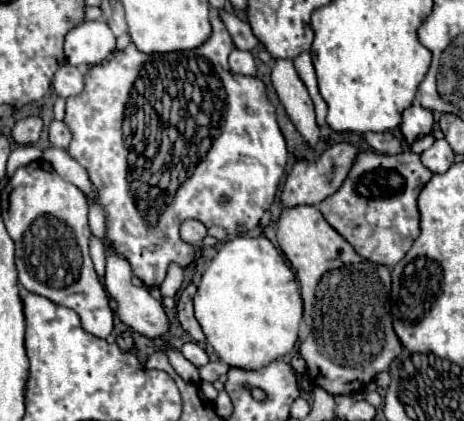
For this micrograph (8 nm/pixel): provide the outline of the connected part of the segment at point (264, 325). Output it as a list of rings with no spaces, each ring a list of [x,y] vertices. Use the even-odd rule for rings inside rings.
[[[239,236],[225,242],[207,264],[195,294],[195,318],[203,328],[207,344],[213,346],[223,362],[243,370],[259,370],[293,350],[303,318],[303,298],[285,256],[265,236]]]

